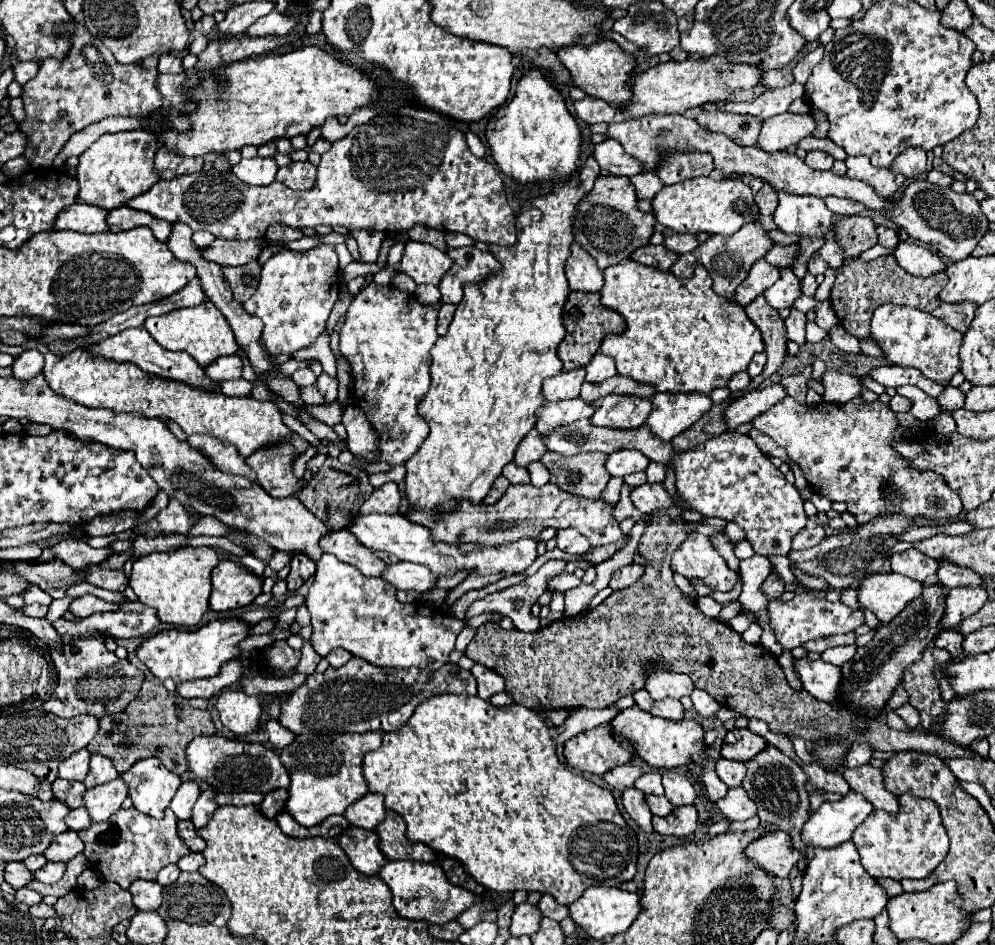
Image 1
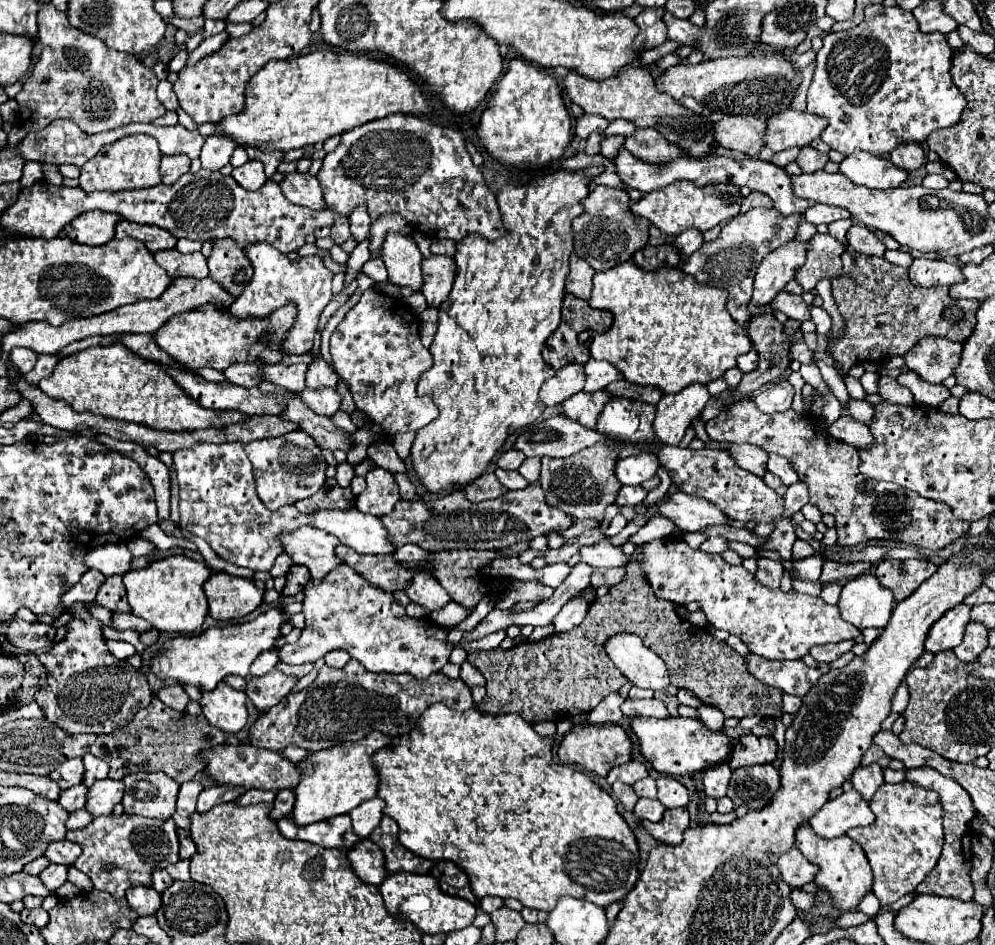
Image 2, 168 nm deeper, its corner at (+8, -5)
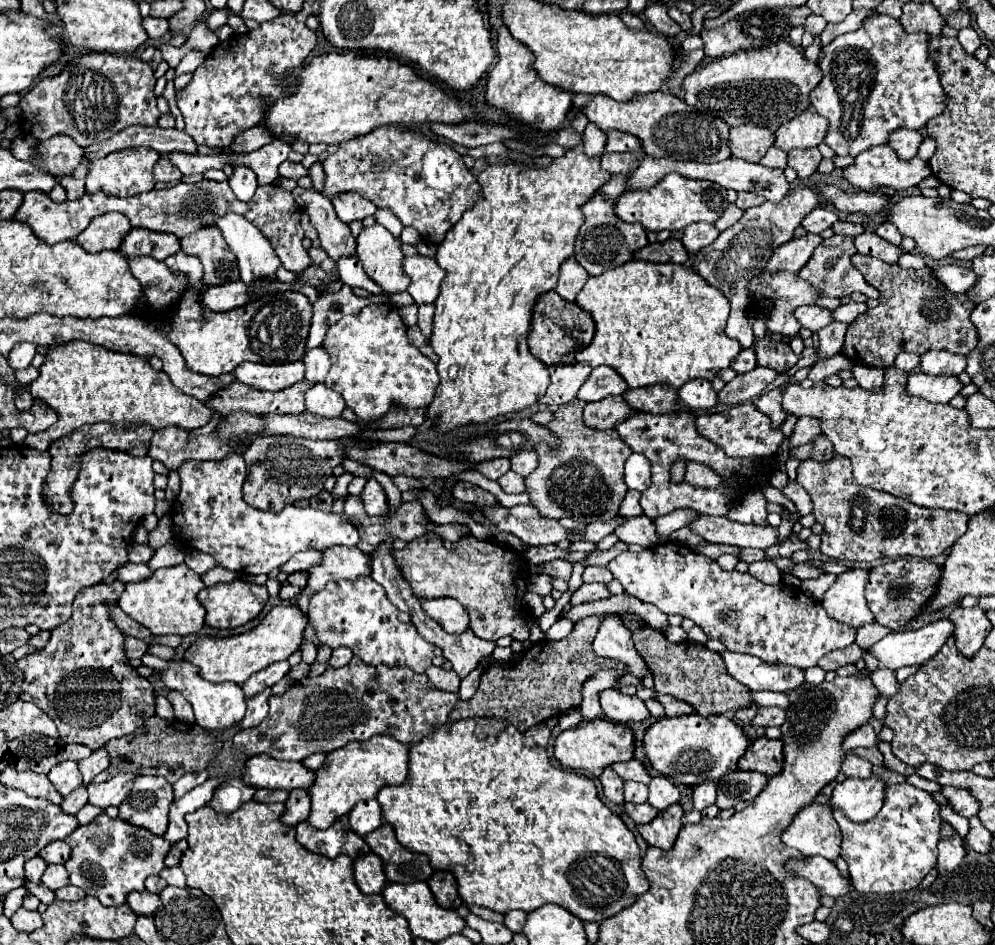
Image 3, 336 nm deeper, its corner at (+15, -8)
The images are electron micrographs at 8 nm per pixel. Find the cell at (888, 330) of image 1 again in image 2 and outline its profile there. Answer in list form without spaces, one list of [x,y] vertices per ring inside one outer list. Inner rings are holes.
[[[921,337],[913,349],[903,355],[905,367],[927,383],[941,383],[959,363],[961,343],[943,337]]]

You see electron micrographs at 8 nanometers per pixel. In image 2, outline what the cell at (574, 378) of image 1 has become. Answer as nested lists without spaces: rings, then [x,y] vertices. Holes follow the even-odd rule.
[[[567,365],[563,369],[559,369],[551,379],[547,379],[539,391],[539,399],[549,405],[555,407],[561,401],[565,401],[567,397],[579,393],[585,385],[585,373],[583,373],[583,365]]]

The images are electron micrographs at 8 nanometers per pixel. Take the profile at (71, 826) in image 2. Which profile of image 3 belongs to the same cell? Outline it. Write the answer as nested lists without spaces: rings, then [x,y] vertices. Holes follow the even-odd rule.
[[[86,804],[86,806],[76,814],[76,818],[78,818],[80,824],[90,824],[90,822],[92,822],[96,816],[100,816],[100,814],[104,814],[102,808],[98,808],[98,806],[94,806],[94,804]]]

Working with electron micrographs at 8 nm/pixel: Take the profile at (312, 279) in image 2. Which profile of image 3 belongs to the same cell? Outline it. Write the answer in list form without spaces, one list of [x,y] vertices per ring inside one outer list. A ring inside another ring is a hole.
[[[226,214],[216,220],[216,226],[220,228],[228,248],[236,256],[240,278],[250,286],[250,290],[258,290],[254,288],[254,282],[258,278],[276,278],[280,260],[270,242],[254,224],[250,224],[244,216]]]

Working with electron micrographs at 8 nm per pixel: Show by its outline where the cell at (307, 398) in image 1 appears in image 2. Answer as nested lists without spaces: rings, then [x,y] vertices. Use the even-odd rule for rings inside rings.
[[[303,389],[301,399],[311,411],[325,417],[331,417],[341,405],[341,395],[337,389]]]

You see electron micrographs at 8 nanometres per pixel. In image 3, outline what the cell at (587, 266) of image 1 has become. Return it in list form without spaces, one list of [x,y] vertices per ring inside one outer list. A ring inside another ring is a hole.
[[[568,258],[562,266],[560,266],[560,278],[558,278],[558,284],[556,284],[556,292],[568,300],[568,302],[574,302],[576,294],[582,290],[582,284],[588,280],[588,272],[584,272],[584,268],[574,260],[574,258]]]

